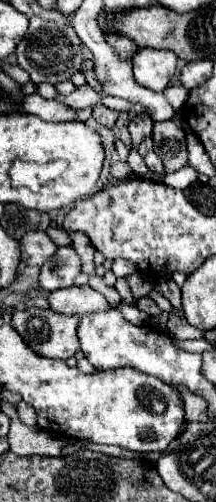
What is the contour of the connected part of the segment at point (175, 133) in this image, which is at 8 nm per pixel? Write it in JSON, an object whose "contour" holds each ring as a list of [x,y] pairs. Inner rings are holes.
{"contour":[[[155,122],[153,126],[153,150],[165,164],[165,170],[175,172],[187,164],[185,132],[175,122]]]}

